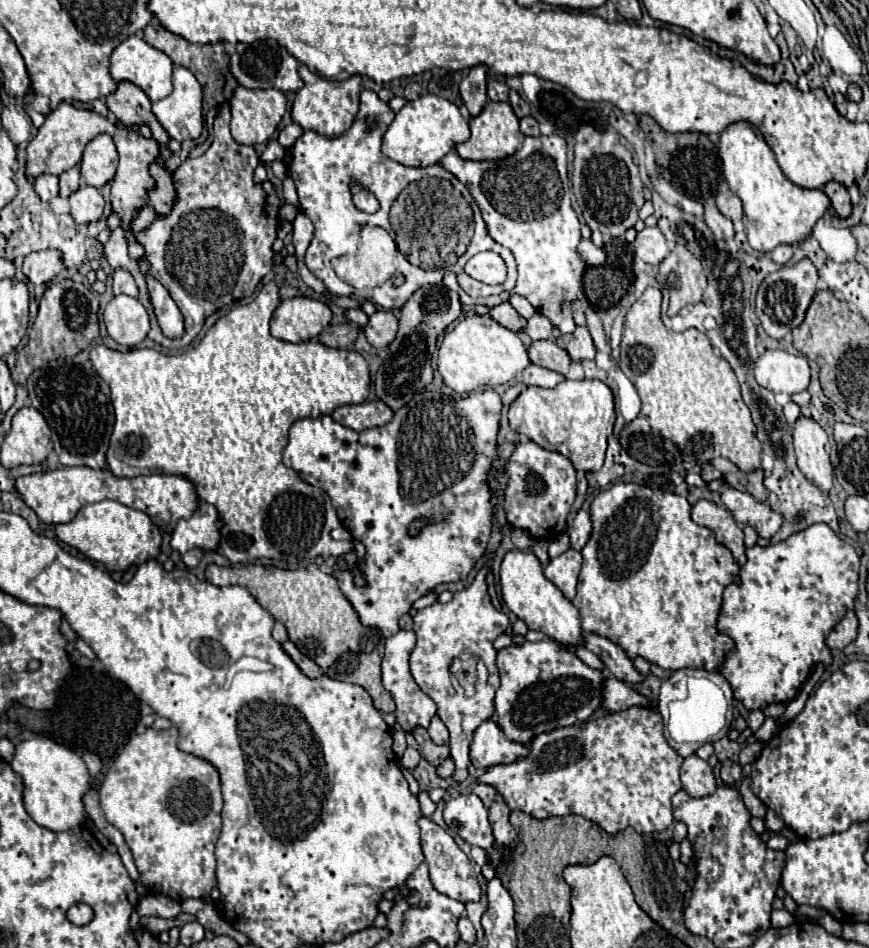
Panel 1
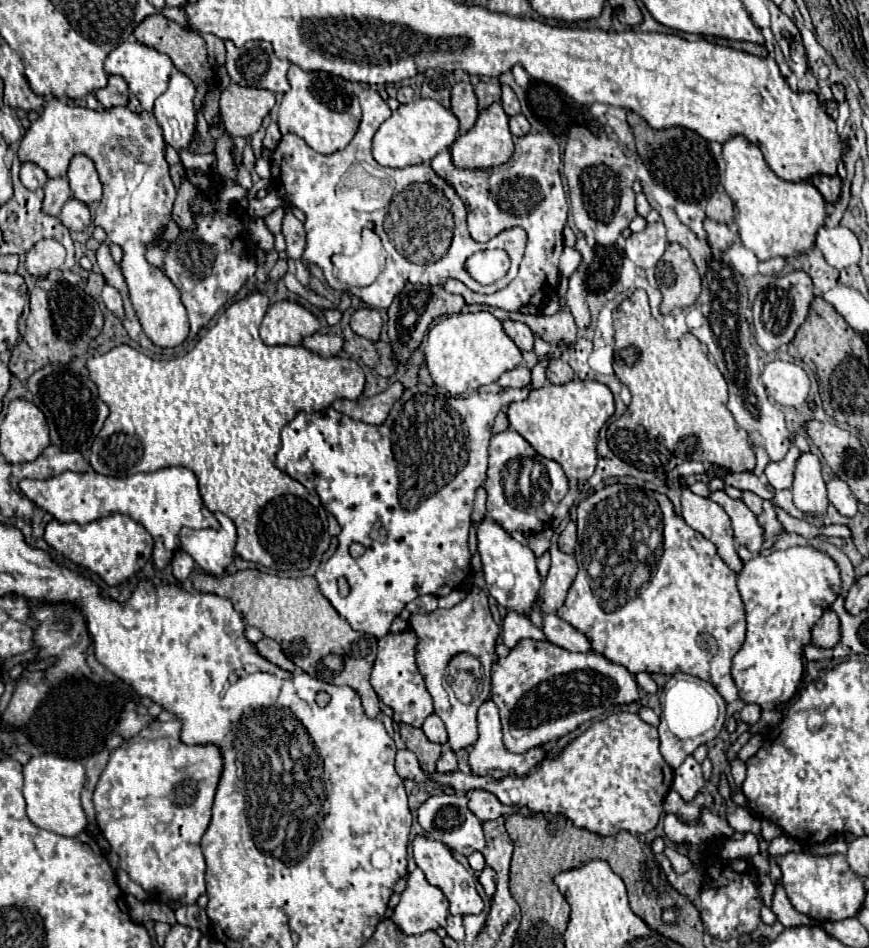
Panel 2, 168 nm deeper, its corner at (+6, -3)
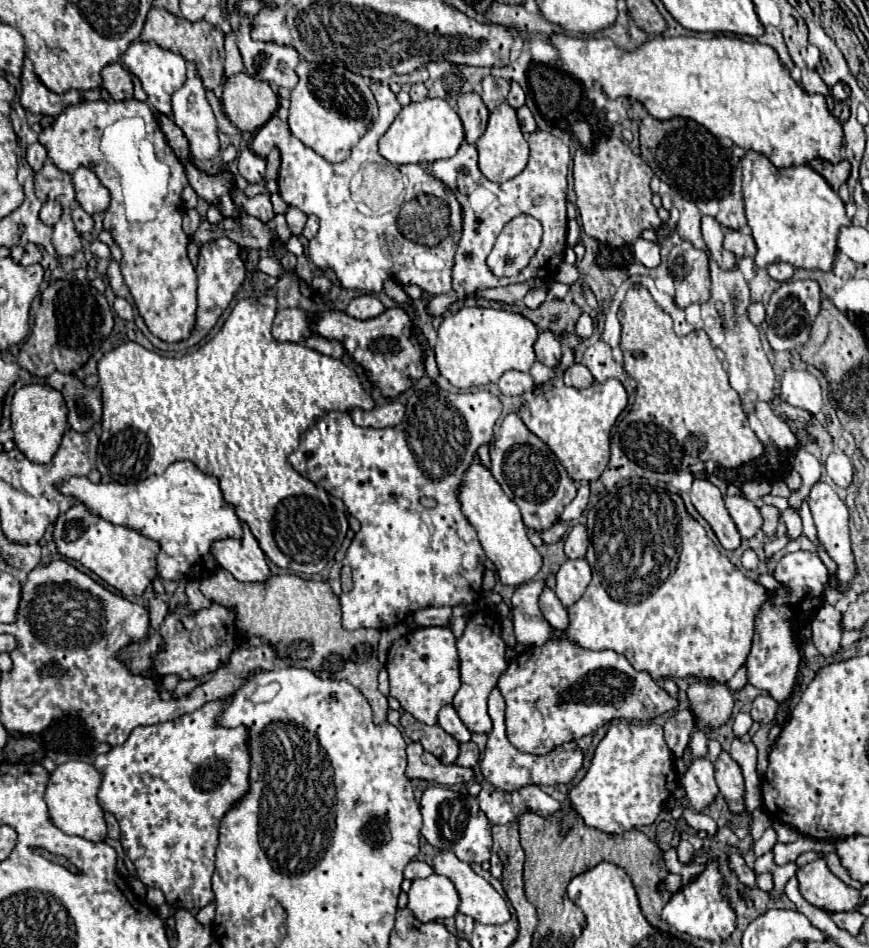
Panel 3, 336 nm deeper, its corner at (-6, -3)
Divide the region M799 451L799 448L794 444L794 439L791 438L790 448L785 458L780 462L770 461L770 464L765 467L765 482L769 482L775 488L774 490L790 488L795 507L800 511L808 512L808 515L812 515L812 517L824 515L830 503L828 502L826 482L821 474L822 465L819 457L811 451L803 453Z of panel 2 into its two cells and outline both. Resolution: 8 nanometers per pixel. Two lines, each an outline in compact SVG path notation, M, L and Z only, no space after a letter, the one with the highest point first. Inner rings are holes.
M790 439L790 448L785 455L783 460L780 462L772 462L765 467L764 477L765 482L769 482L774 490L786 489L792 487L792 482L794 479L794 471L799 455L796 444L794 444L794 439Z
M811 451L803 452L797 460L790 487L795 507L812 517L824 515L830 505L821 468L819 457Z

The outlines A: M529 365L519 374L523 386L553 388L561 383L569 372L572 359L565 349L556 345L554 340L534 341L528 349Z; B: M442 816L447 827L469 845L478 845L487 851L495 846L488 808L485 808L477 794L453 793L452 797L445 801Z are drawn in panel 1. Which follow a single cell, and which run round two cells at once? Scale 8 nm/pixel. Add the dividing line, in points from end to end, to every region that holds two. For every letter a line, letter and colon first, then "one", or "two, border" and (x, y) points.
A: two, border (530, 362), (545, 366), (564, 376)
B: one

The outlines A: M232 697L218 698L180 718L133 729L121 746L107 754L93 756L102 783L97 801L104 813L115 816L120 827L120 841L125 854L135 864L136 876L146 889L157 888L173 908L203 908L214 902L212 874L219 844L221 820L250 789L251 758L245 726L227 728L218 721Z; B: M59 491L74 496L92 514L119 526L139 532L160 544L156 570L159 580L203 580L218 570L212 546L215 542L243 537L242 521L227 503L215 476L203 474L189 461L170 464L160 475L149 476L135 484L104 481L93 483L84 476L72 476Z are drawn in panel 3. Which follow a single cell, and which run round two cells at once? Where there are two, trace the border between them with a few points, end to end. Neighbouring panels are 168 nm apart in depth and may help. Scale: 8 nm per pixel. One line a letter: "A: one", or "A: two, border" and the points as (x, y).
A: one
B: one

